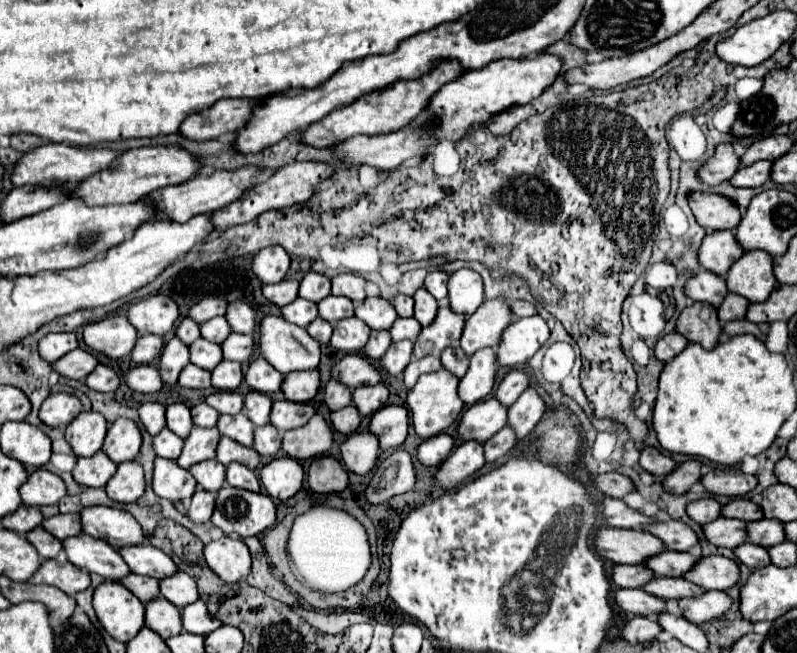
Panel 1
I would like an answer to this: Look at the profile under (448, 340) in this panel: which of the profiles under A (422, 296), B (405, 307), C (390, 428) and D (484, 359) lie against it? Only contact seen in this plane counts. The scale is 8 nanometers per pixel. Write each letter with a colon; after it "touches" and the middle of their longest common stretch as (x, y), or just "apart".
A: touches (434, 317)
B: apart
C: apart
D: apart

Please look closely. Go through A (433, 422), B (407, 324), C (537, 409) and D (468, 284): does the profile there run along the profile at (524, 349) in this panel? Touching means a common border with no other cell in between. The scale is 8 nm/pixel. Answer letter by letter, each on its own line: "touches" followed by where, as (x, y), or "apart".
A: apart
B: apart
C: apart
D: apart

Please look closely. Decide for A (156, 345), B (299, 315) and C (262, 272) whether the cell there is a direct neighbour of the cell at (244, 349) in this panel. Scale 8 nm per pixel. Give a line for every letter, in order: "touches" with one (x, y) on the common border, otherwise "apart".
A: apart
B: apart
C: apart

